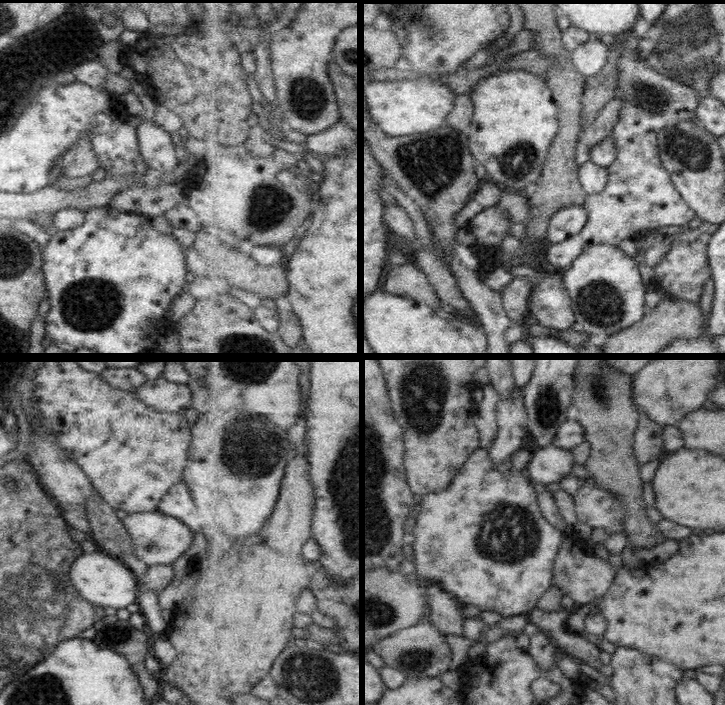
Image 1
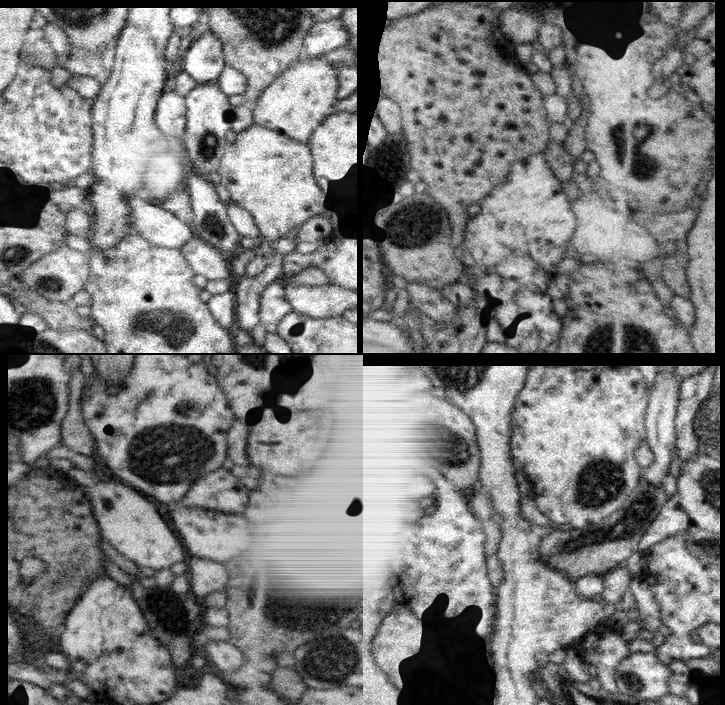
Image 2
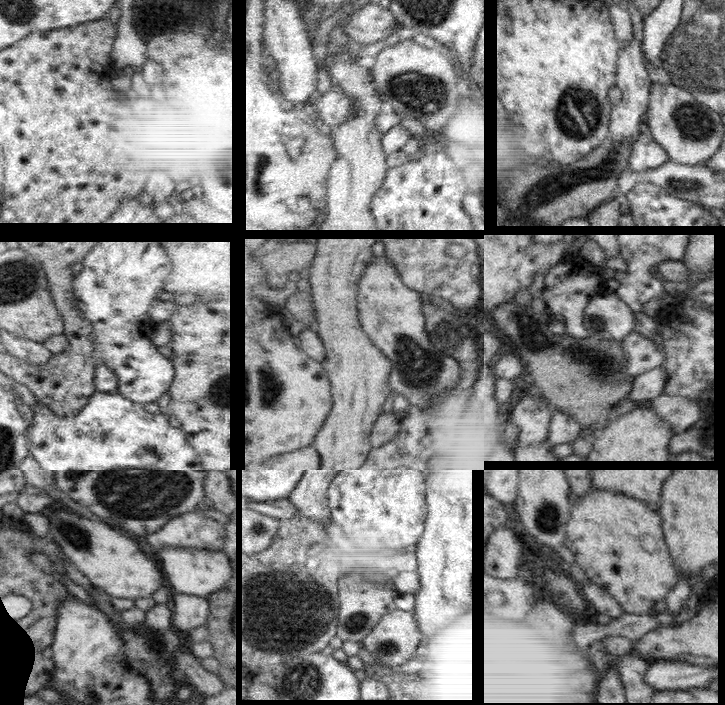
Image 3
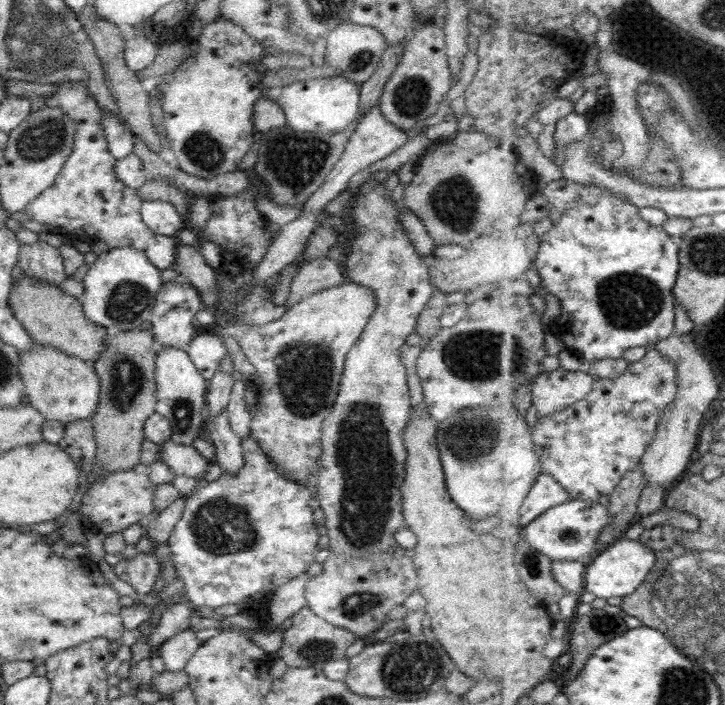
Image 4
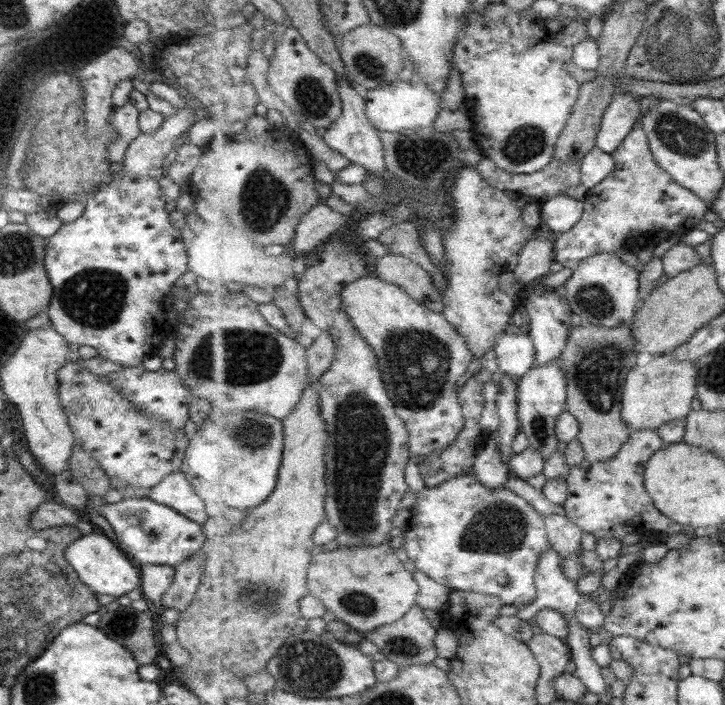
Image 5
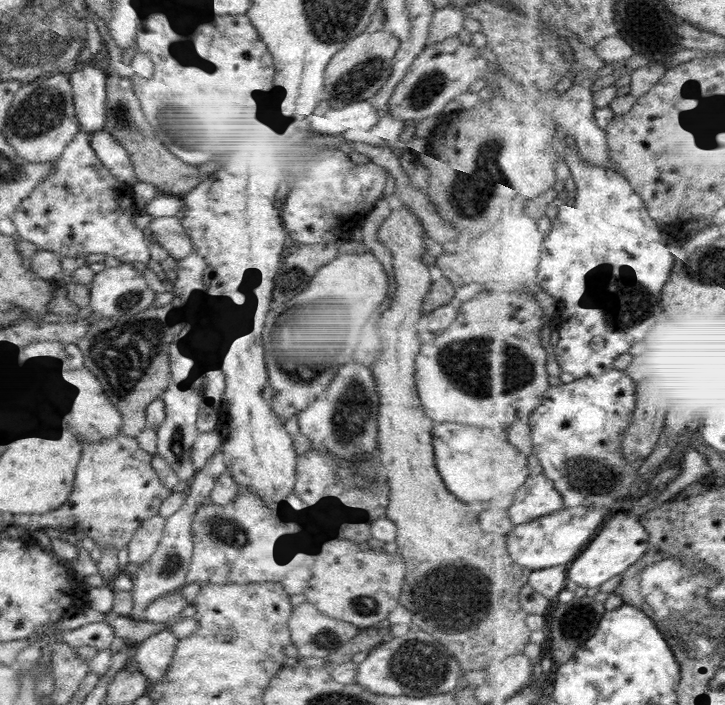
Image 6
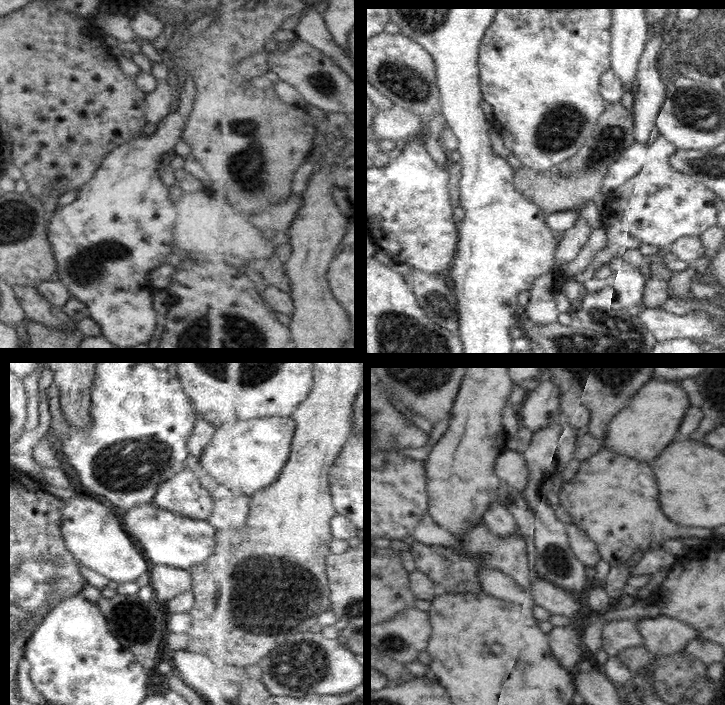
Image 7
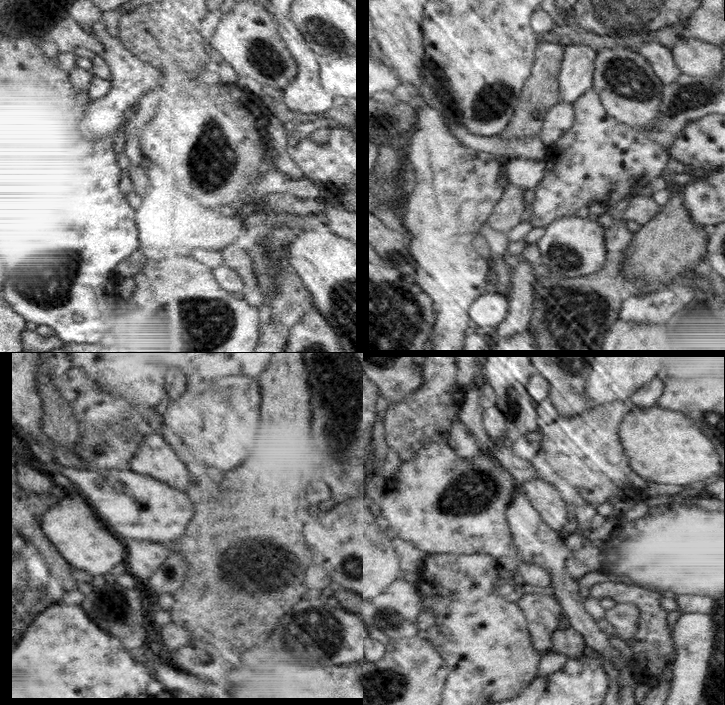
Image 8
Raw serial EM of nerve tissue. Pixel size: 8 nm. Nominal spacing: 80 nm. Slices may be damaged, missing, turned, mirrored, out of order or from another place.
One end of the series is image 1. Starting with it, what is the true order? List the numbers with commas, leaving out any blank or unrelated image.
1, 4, 5, 8, 6, 7, 2, 3

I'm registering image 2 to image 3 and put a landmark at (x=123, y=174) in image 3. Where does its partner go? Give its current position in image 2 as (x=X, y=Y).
(x=519, y=142)

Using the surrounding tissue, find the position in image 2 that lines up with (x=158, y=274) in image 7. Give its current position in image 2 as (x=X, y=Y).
(x=561, y=282)

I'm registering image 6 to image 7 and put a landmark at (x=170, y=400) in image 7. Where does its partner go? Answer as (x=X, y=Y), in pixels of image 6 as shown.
(x=557, y=413)

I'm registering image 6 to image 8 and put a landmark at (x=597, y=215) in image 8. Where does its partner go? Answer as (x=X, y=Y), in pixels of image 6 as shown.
(x=88, y=265)

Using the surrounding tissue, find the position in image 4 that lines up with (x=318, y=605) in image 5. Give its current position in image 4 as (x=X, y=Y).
(x=406, y=605)

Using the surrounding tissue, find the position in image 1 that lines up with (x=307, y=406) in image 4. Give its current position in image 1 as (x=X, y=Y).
(x=419, y=413)

